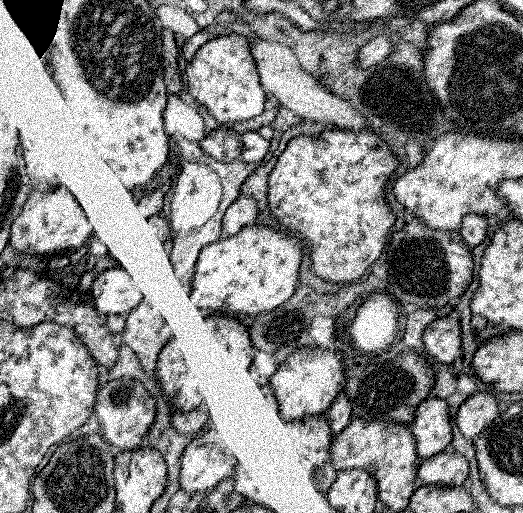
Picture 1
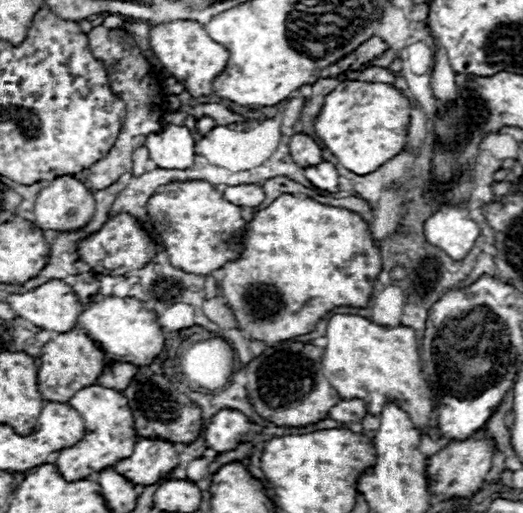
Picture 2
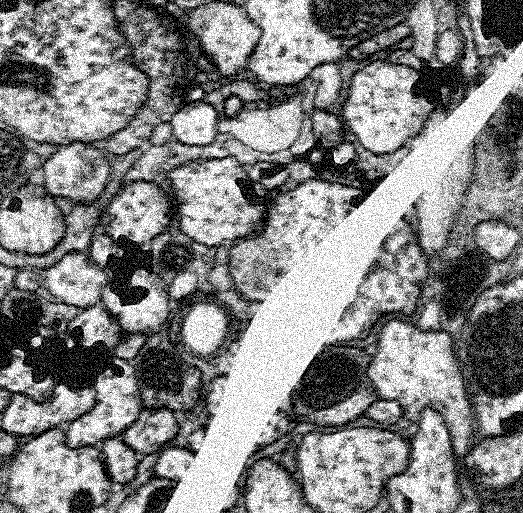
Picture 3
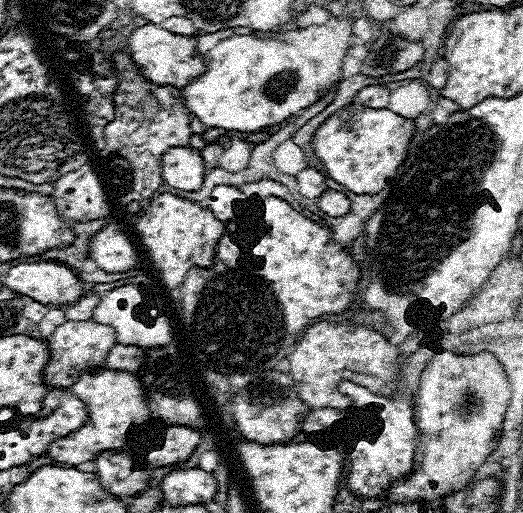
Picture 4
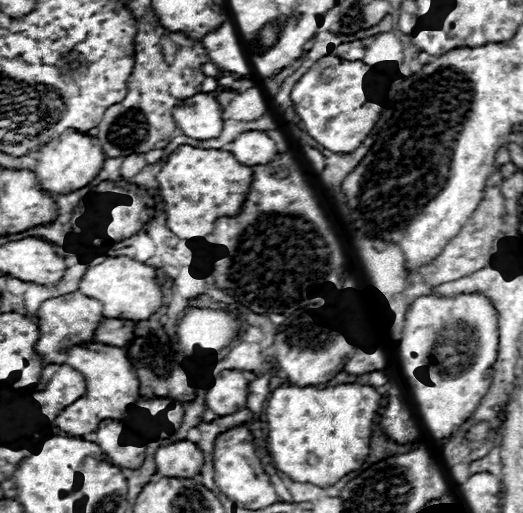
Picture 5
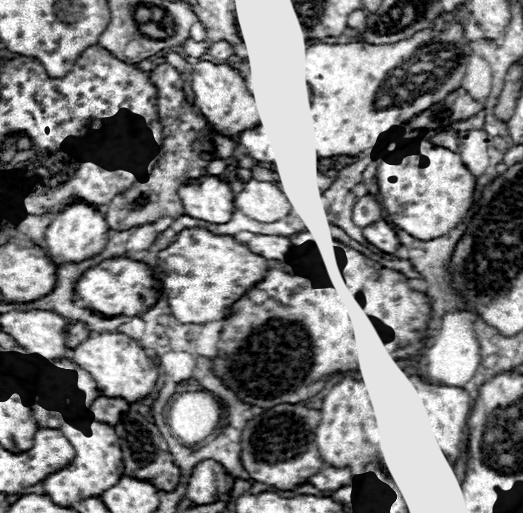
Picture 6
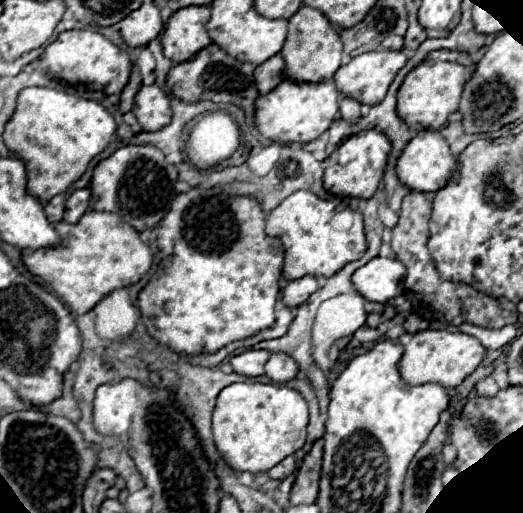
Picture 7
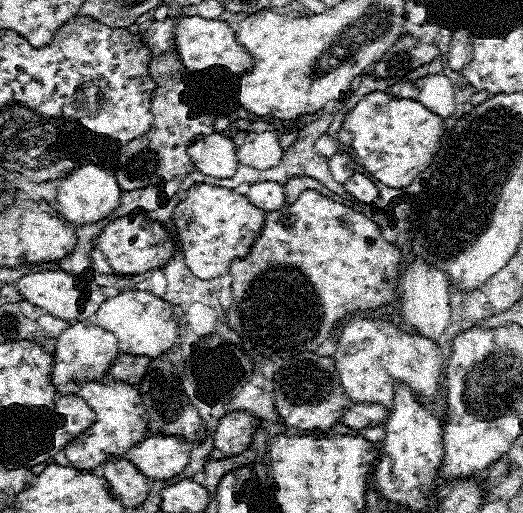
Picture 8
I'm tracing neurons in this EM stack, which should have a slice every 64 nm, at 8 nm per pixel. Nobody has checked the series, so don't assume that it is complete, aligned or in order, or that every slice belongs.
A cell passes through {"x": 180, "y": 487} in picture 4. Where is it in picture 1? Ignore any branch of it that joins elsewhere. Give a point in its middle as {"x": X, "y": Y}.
{"x": 475, "y": 414}

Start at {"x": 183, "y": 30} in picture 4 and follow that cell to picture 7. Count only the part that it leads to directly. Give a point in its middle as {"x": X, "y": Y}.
{"x": 486, "y": 387}

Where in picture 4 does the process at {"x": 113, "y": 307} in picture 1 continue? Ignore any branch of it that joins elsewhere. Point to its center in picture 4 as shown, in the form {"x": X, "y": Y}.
{"x": 183, "y": 170}

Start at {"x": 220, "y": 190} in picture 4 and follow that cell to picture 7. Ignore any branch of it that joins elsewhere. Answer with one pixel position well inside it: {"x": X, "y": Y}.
{"x": 294, "y": 292}

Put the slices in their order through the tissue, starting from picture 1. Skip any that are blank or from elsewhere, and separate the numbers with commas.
1, 3, 2, 7, 6, 8, 5, 4

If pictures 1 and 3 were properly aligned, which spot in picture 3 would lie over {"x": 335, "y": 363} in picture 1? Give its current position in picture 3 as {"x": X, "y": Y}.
{"x": 164, "y": 314}

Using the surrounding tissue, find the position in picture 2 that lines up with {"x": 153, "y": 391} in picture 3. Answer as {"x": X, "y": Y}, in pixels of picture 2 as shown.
{"x": 151, "y": 423}

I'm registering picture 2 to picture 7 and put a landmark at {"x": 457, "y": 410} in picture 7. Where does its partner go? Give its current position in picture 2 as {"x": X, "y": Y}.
{"x": 206, "y": 0}

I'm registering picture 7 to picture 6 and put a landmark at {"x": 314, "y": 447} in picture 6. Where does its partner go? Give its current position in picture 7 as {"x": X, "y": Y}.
{"x": 115, "y": 211}

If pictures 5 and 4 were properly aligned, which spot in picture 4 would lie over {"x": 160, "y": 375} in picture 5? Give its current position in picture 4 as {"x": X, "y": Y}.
{"x": 178, "y": 406}

